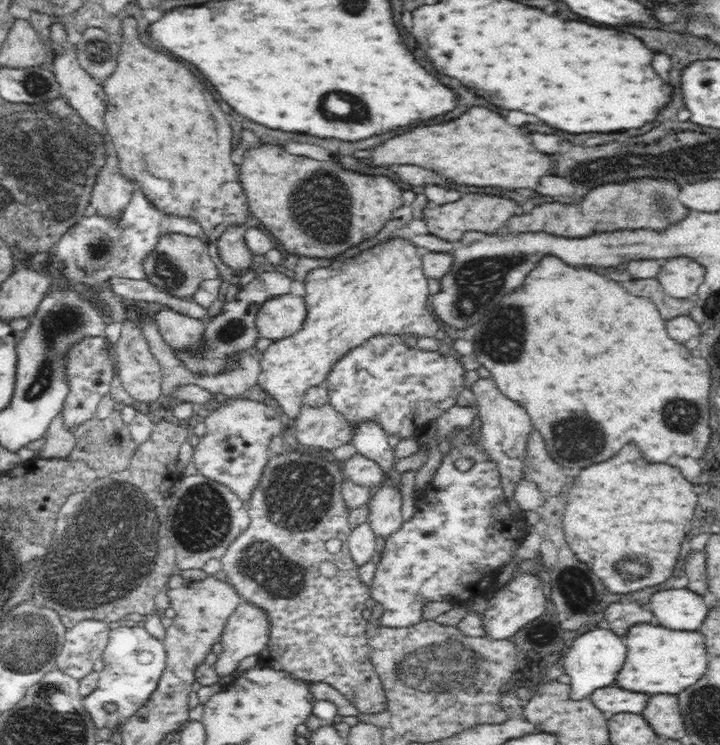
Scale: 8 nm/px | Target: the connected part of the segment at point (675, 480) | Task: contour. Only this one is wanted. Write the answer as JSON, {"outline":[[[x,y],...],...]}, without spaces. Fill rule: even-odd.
{"outline":[[[630,444],[630,448],[624,448],[612,460],[600,466],[590,466],[578,478],[574,478],[564,512],[566,544],[578,556],[578,560],[586,564],[592,574],[596,574],[598,582],[602,582],[610,594],[635,597],[637,592],[646,588],[665,584],[674,574],[680,558],[680,546],[692,528],[697,504],[698,496],[692,494],[692,486],[684,480],[678,468],[650,468],[650,464],[642,460],[638,448]]]}

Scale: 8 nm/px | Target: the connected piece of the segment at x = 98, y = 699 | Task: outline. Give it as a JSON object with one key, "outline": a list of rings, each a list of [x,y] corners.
{"outline":[[[118,626],[110,630],[100,656],[104,667],[98,673],[96,690],[83,699],[84,710],[90,713],[96,728],[112,729],[114,725],[122,724],[127,716],[138,710],[157,686],[165,667],[165,652],[163,639],[152,635],[146,627]]]}

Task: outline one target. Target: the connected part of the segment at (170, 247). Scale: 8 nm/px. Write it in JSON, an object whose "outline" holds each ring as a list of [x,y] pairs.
{"outline":[[[182,234],[164,236],[153,254],[144,262],[147,280],[159,286],[162,292],[170,293],[178,299],[194,301],[194,294],[204,284],[204,280],[210,280],[218,276],[216,264],[208,253],[208,246],[199,237]]]}

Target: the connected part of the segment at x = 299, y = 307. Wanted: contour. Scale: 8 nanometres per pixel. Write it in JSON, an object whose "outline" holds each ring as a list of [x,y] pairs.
{"outline":[[[290,293],[262,305],[254,326],[260,338],[280,341],[301,332],[308,316],[305,298]]]}

